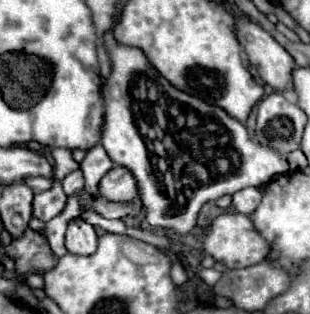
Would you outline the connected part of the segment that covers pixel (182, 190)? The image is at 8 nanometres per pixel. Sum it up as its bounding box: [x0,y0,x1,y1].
[102,31,288,234]

